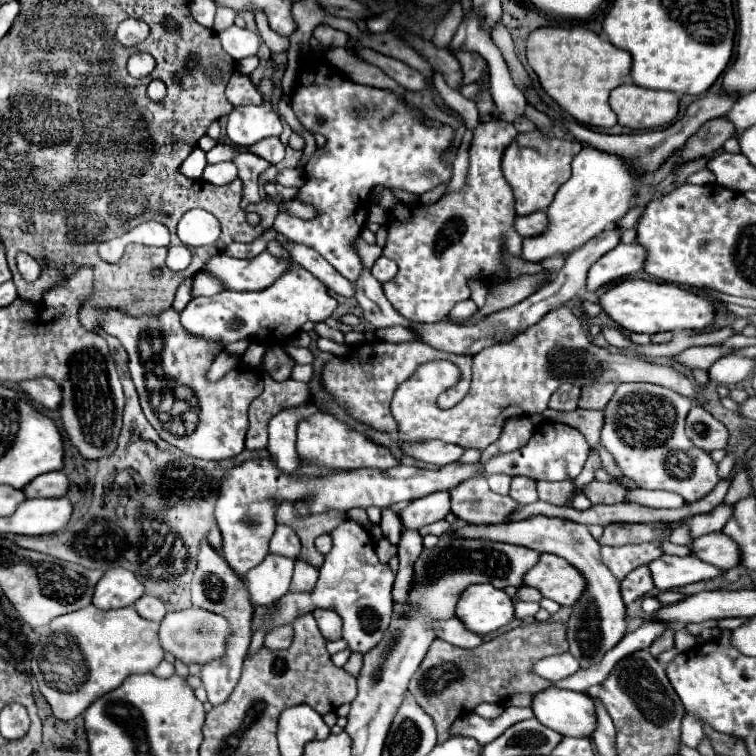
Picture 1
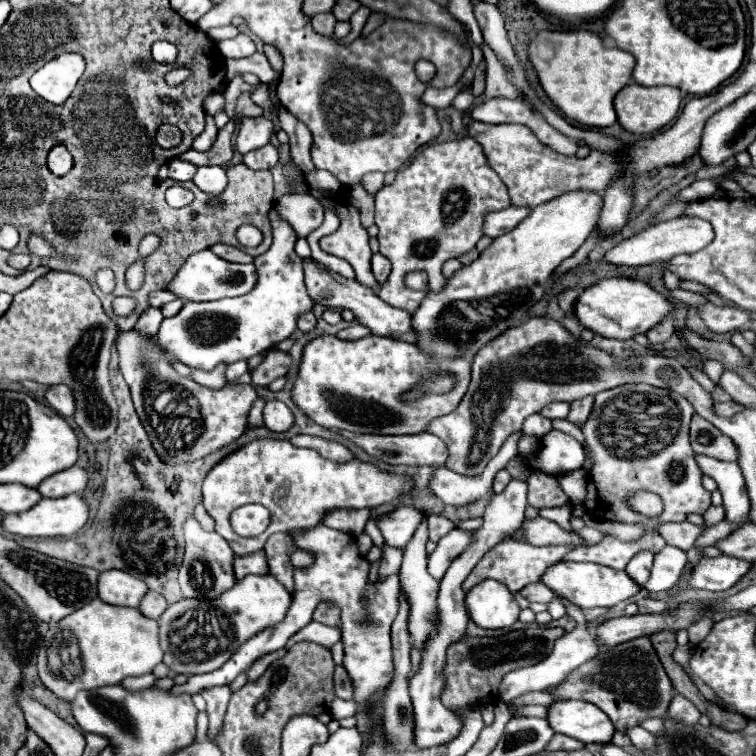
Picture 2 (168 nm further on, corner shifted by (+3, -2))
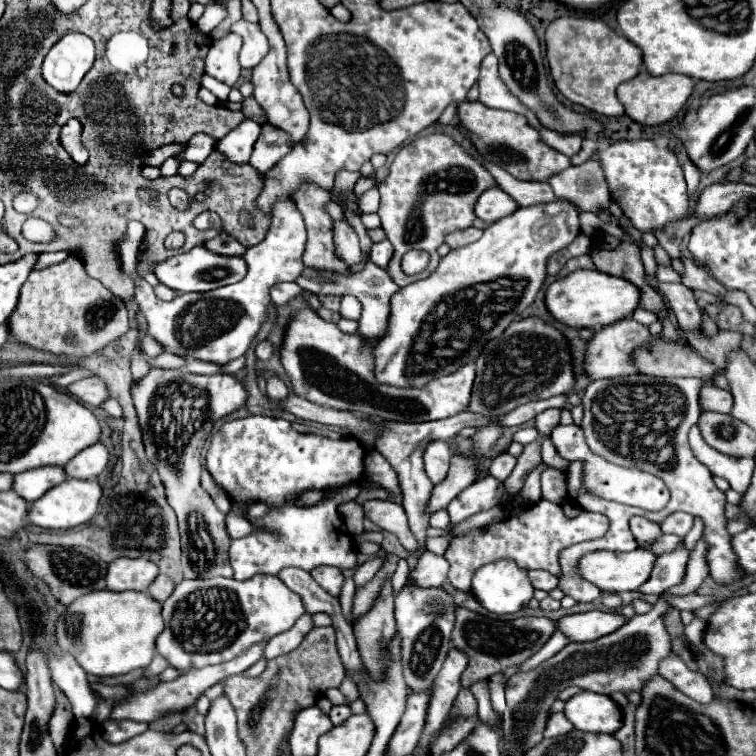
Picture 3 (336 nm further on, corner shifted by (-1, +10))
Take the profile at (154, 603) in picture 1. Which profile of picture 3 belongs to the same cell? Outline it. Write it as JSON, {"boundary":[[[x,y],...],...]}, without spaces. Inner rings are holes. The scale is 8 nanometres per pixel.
{"boundary":[[[158,574],[156,580],[148,586],[148,594],[158,602],[164,602],[172,594],[172,590],[174,590],[174,582],[164,574]]]}

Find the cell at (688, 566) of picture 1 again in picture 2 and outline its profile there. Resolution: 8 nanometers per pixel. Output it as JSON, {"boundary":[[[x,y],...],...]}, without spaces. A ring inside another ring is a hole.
{"boundary":[[[722,554],[718,558],[702,558],[696,570],[688,574],[688,584],[712,592],[728,590],[748,572],[748,568],[752,568],[752,562],[734,556]]]}

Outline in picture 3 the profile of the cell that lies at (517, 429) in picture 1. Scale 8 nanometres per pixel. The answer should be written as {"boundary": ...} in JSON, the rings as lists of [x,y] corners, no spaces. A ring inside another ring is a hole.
{"boundary":[[[436,440],[428,444],[426,454],[424,454],[424,466],[428,472],[428,478],[434,484],[440,484],[448,476],[448,444],[444,440]]]}

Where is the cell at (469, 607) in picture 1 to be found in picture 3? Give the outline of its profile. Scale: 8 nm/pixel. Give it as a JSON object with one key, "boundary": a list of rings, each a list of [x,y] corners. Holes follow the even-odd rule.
{"boundary":[[[498,560],[498,562],[486,564],[472,578],[472,596],[488,612],[494,612],[494,614],[512,614],[512,612],[518,612],[520,608],[524,608],[528,604],[532,594],[534,594],[534,588],[530,584],[526,572],[516,568],[516,564],[512,564],[512,560]]]}

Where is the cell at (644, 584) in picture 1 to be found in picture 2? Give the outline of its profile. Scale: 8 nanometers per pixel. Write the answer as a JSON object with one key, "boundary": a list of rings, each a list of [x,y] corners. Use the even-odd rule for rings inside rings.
{"boundary":[[[638,552],[626,566],[626,572],[632,580],[636,580],[640,586],[644,586],[644,582],[650,578],[650,568],[654,562],[654,552]]]}

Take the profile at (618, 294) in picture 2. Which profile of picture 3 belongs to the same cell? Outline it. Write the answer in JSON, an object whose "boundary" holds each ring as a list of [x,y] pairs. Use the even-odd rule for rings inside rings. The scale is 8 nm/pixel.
{"boundary":[[[576,270],[548,286],[546,306],[556,320],[574,328],[608,326],[632,316],[640,308],[640,288],[620,276],[600,270]]]}

